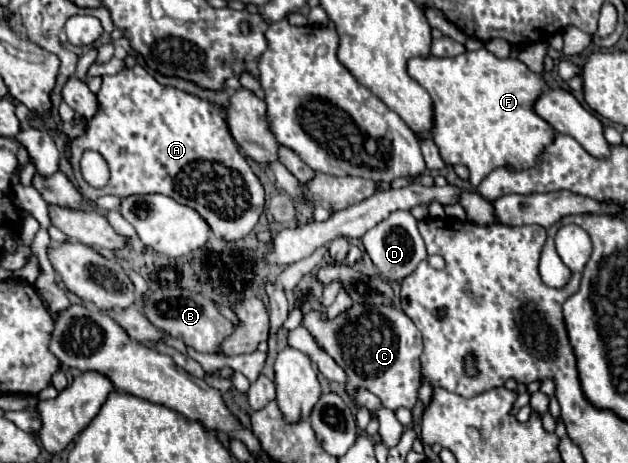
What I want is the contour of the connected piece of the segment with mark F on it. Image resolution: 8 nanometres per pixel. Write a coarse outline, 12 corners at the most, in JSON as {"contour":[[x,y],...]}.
{"contour":[[480,48],[410,58],[432,140],[472,188],[534,166],[546,82]]}

